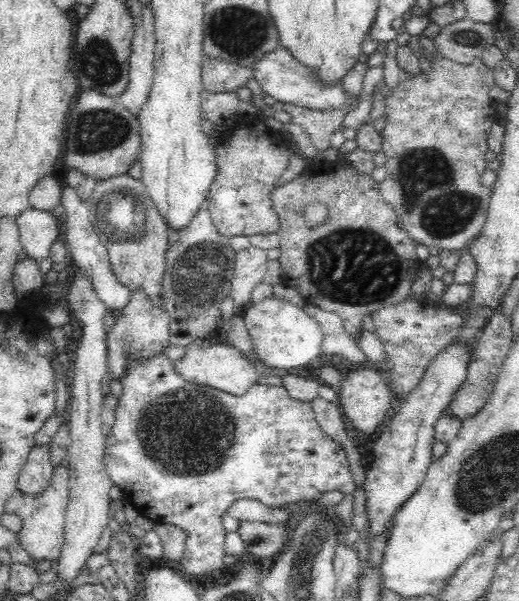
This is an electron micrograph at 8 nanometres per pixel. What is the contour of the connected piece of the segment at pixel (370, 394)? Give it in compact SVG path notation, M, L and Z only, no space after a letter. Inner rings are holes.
M368 366L350 371L342 378L341 387L337 393L338 401L341 401L345 417L357 433L361 433L365 437L371 437L371 435L380 432L380 428L384 425L385 417L387 417L389 403L391 403L393 395L388 388L387 382L379 372L373 371Z

